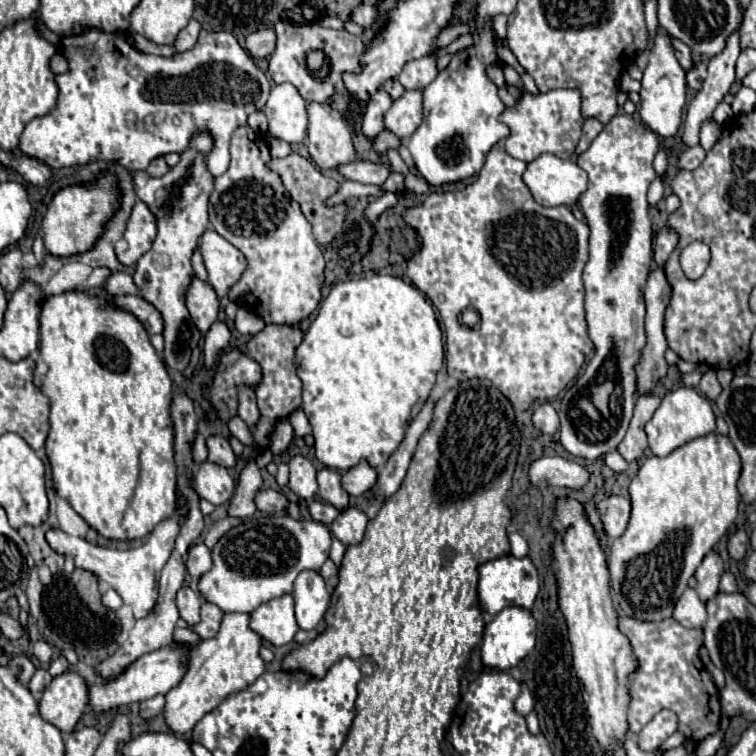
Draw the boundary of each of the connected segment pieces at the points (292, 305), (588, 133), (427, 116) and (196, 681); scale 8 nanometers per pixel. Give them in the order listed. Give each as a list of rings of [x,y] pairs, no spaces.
[[[250,125],[238,127],[230,139],[230,167],[224,175],[214,177],[214,189],[208,199],[208,215],[214,229],[234,247],[238,247],[248,261],[242,277],[228,289],[228,299],[246,305],[256,315],[260,315],[264,323],[298,325],[318,307],[322,299],[320,289],[324,283],[324,257],[312,235],[310,223],[300,211],[300,205],[290,199],[278,173],[268,167],[270,159],[272,157],[266,137],[254,133]]]
[[[586,119],[584,129],[582,129],[582,141],[578,143],[576,153],[586,151],[586,149],[588,149],[588,145],[590,145],[590,141],[592,141],[592,139],[602,131],[602,129],[604,129],[604,125],[602,125],[598,119]]]
[[[482,27],[476,31],[474,35],[476,45],[458,51],[452,61],[448,63],[448,67],[444,71],[440,71],[440,75],[424,89],[424,121],[422,125],[412,133],[412,137],[408,139],[408,151],[412,153],[412,159],[416,163],[418,173],[430,183],[430,185],[444,185],[444,183],[456,183],[462,179],[470,179],[472,175],[478,173],[478,169],[482,169],[486,153],[490,151],[490,147],[494,143],[498,143],[500,139],[506,137],[508,129],[506,125],[502,125],[498,121],[498,115],[506,109],[504,103],[498,97],[498,89],[496,85],[486,77],[486,65],[496,63],[502,65],[498,55],[496,55],[496,43],[498,37],[494,37],[494,31],[490,27]]]
[[[226,613],[216,637],[202,641],[190,651],[190,665],[184,679],[166,695],[164,717],[170,729],[176,733],[188,733],[228,695],[234,695],[252,685],[264,673],[260,647],[262,637],[250,629],[250,613]]]

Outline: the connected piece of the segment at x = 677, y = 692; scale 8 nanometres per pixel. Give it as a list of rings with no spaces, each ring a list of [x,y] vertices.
[[[620,617],[620,629],[630,639],[634,655],[638,659],[638,669],[630,675],[630,709],[628,721],[632,733],[638,733],[648,717],[654,717],[662,709],[672,709],[680,719],[680,731],[688,741],[698,743],[706,735],[716,733],[720,721],[720,697],[718,689],[704,669],[698,657],[698,647],[702,645],[700,629],[686,629],[676,619],[666,619],[658,623],[634,621],[630,617]]]

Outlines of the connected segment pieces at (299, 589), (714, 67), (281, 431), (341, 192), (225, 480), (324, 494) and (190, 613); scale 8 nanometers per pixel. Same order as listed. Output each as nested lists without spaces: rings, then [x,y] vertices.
[[[302,571],[294,581],[292,595],[296,601],[296,621],[300,629],[312,631],[322,621],[330,603],[324,577],[318,571]]]
[[[738,31],[730,35],[730,41],[722,53],[712,57],[708,65],[708,77],[702,85],[702,89],[696,93],[696,97],[688,105],[686,121],[684,121],[684,133],[682,133],[682,143],[692,147],[698,145],[698,133],[702,123],[712,119],[712,113],[717,105],[722,101],[724,95],[730,91],[734,83],[734,63],[740,55],[738,47]]]
[[[282,419],[276,427],[274,427],[274,431],[272,431],[272,435],[270,435],[270,451],[274,453],[274,455],[280,455],[282,451],[286,451],[288,449],[288,445],[292,443],[292,439],[294,439],[294,431],[292,431],[292,427],[290,427],[290,421],[288,419]]]
[[[347,180],[340,185],[338,191],[329,197],[324,203],[326,206],[334,206],[345,201],[348,197],[374,197],[378,198],[384,194],[379,186],[365,185],[355,181]]]
[[[210,461],[202,463],[196,469],[194,481],[196,481],[196,485],[194,485],[196,493],[202,499],[210,501],[212,505],[228,503],[228,499],[234,493],[234,487],[236,487],[236,483],[234,483],[234,479],[226,467],[210,463]]]
[[[324,467],[324,469],[318,471],[316,479],[318,479],[318,491],[316,491],[316,495],[322,501],[334,505],[338,511],[342,511],[342,509],[348,507],[348,493],[342,489],[342,483],[340,483],[342,475],[340,475],[340,471]]]
[[[188,585],[180,587],[178,595],[176,595],[176,603],[178,603],[180,617],[188,625],[198,623],[198,617],[200,617],[200,595],[196,591],[192,591]]]

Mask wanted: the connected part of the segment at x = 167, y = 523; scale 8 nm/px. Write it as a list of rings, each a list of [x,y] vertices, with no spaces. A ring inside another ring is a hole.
[[[178,493],[178,511],[170,519],[160,521],[138,549],[128,549],[128,551],[118,551],[118,549],[92,545],[86,539],[70,537],[60,529],[50,529],[46,539],[48,539],[48,543],[50,543],[50,547],[54,551],[74,557],[76,567],[86,569],[86,571],[94,573],[96,577],[100,577],[108,587],[112,587],[122,597],[122,601],[126,605],[130,605],[134,617],[142,619],[154,607],[154,601],[158,597],[158,573],[162,571],[162,567],[166,565],[166,561],[168,561],[168,557],[170,557],[172,549],[174,549],[174,541],[176,541],[176,537],[180,533],[180,527],[184,523],[186,513],[188,513],[188,503]]]

